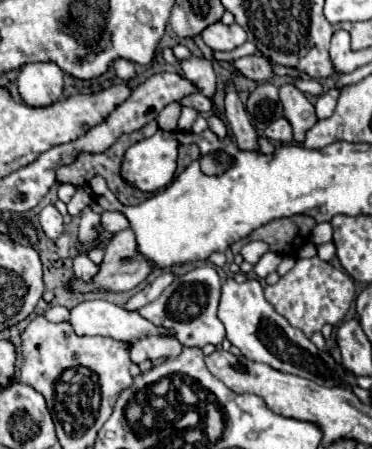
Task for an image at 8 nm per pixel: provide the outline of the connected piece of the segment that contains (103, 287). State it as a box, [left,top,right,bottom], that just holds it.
[67,228,153,294]

